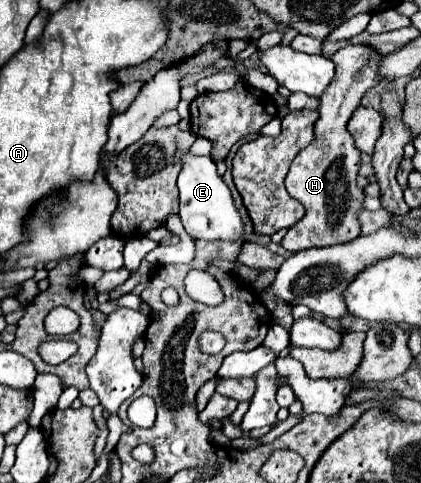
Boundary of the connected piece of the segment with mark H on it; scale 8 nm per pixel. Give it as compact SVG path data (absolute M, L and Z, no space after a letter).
M349 44L337 50L331 60L337 64L337 78L321 96L321 118L315 122L315 138L305 150L299 152L285 178L287 192L307 210L307 214L297 224L293 224L281 240L281 246L289 252L335 246L359 236L357 212L361 208L363 190L355 186L355 178L361 162L361 152L353 144L347 122L359 106L361 96L381 82L379 64L383 60L383 54L367 44Z

